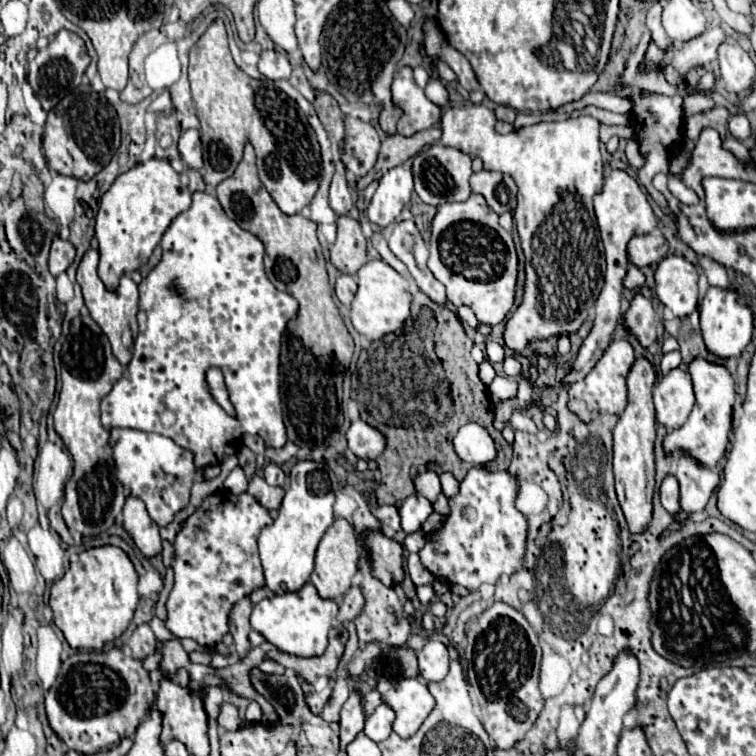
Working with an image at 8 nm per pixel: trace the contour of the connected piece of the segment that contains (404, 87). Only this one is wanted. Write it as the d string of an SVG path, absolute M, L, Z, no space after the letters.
M400 68L392 82L392 100L404 110L398 122L398 134L412 136L418 130L440 122L440 108L430 102L412 78L412 68Z

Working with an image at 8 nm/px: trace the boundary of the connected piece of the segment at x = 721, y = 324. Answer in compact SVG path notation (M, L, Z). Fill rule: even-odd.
M710 286L706 290L706 296L700 302L700 326L702 326L702 336L706 342L706 348L720 356L720 358L732 358L740 356L746 344L750 342L752 330L754 330L754 312L746 302L742 302L742 296L736 288L718 288Z

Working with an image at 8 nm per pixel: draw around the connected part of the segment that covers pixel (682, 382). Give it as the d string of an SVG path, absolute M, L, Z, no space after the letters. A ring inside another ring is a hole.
M684 364L654 386L654 406L656 420L666 428L680 428L688 420L694 406L694 386Z

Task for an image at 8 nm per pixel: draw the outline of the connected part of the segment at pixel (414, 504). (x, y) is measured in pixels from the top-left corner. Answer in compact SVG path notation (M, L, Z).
M414 494L404 500L404 504L400 506L398 512L402 518L402 530L406 534L412 534L412 532L420 530L422 524L426 522L426 518L432 514L432 504L424 496Z

